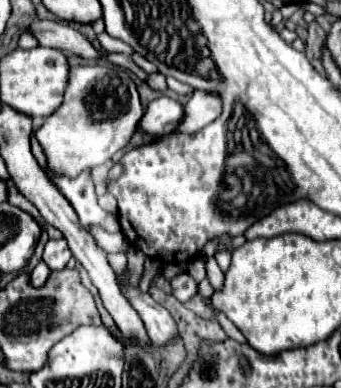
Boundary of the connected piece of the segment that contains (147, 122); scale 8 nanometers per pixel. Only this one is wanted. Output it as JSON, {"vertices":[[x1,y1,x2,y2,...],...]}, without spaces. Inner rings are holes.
{"vertices":[[159,97,149,103,137,129,159,137,159,135,171,133,177,127,177,123,181,121,181,115,183,115,183,105,179,105,177,101,173,101,169,97]]}

